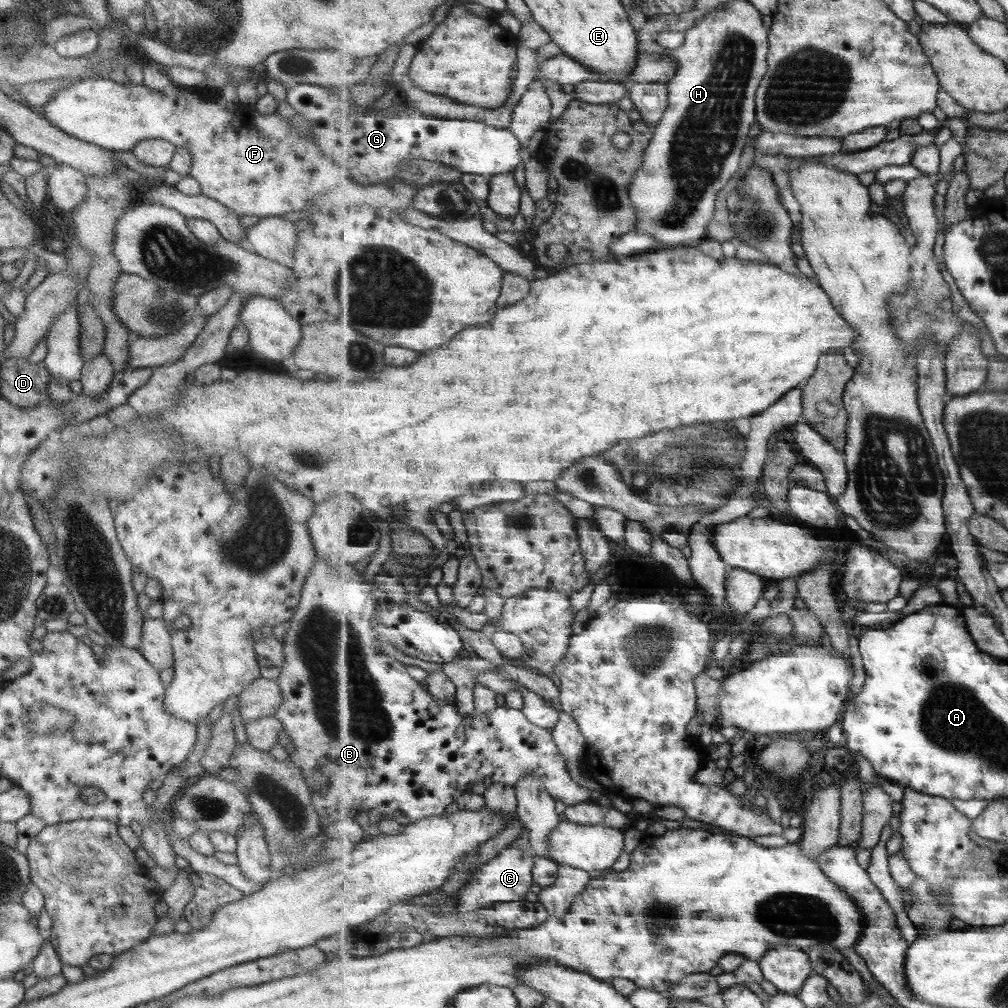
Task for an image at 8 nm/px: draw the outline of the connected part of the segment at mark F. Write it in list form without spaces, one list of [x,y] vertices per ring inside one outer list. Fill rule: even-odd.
[[[108,76],[86,78],[57,90],[40,108],[43,116],[56,128],[77,139],[108,150],[129,151],[146,139],[166,139],[177,147],[186,147],[192,155],[189,176],[200,183],[201,194],[220,202],[239,216],[280,217],[286,212],[302,211],[324,193],[342,184],[352,184],[352,169],[336,166],[320,152],[313,135],[298,137],[290,129],[289,119],[274,114],[260,114],[255,106],[241,103],[236,113],[228,111],[219,101],[204,101],[191,88],[179,87],[179,92],[151,90],[143,83],[116,83]]]

